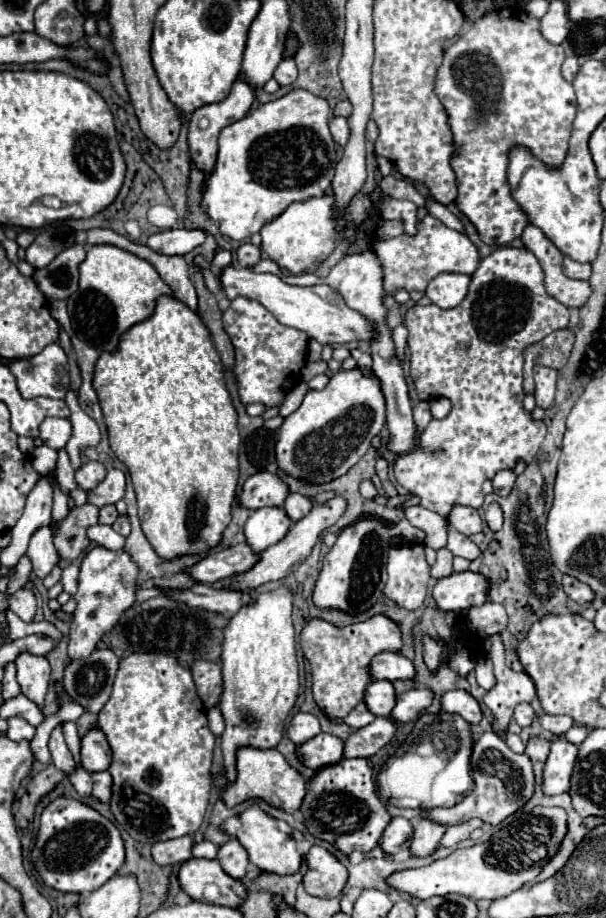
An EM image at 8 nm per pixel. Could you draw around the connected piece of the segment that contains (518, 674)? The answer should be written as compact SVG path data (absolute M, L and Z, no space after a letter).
M492 635L490 655L494 659L496 685L486 691L484 705L492 711L494 723L492 729L502 737L502 731L508 727L508 721L518 703L532 703L536 699L536 685L524 671L514 671L504 665L504 645L500 635Z

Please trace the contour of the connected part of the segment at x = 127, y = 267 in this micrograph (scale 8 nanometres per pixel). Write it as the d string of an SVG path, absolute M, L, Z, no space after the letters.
M96 245L88 249L86 261L80 265L80 287L68 299L68 313L78 339L84 339L98 353L104 353L116 349L120 337L130 327L146 321L162 295L172 295L172 289L148 261L114 245Z

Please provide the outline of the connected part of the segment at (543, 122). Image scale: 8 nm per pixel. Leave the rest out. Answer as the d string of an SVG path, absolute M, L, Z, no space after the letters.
M500 9L500 11L492 11L492 13L486 13L484 17L480 17L472 29L468 33L464 33L454 45L450 45L446 51L444 51L444 61L442 65L438 67L438 73L436 73L436 85L434 85L434 91L440 99L440 103L444 105L446 109L446 115L448 115L448 125L450 125L450 131L452 131L452 145L454 145L454 155L452 155L452 161L450 161L450 167L456 175L456 187L458 187L458 197L456 197L456 207L468 217L468 221L476 227L480 239L490 245L490 247L502 247L502 245L508 245L512 243L516 237L522 235L524 227L528 225L528 215L524 213L524 209L512 199L512 193L510 193L510 183L508 183L508 153L514 149L514 147L526 147L536 159L540 159L542 163L546 163L548 167L560 167L566 159L566 153L568 153L568 141L570 141L570 133L572 133L572 121L574 121L574 115L576 115L576 95L574 95L574 87L572 83L568 83L562 73L560 73L560 65L564 61L564 47L562 45L554 45L550 41L544 39L544 35L540 33L540 19L534 19L530 17L526 11L514 11L514 9Z

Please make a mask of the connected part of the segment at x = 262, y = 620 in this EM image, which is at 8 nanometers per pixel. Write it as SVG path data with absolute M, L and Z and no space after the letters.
M280 587L270 593L260 593L256 603L240 609L224 629L222 647L222 677L224 693L218 703L226 729L222 733L222 753L226 781L236 779L236 751L240 747L274 749L284 733L284 723L296 703L300 681L296 663L296 643L292 627L292 593Z

